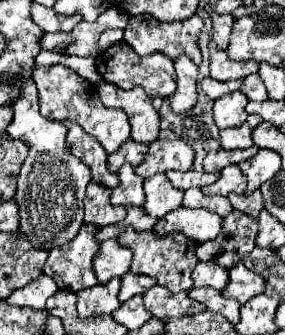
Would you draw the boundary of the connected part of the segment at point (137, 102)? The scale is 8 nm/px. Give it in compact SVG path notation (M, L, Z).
M101 80L97 84L99 98L107 108L119 108L127 114L131 124L131 140L139 144L151 144L159 134L159 114L141 88L121 90L115 84Z

